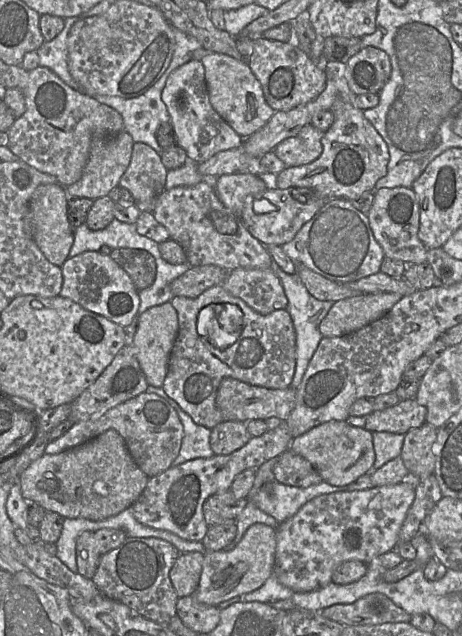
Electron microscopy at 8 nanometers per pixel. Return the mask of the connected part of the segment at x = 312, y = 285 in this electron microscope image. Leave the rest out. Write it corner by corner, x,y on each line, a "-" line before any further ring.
296,264
296,271
309,293
320,301
336,302
358,293
348,285
333,282
303,264

